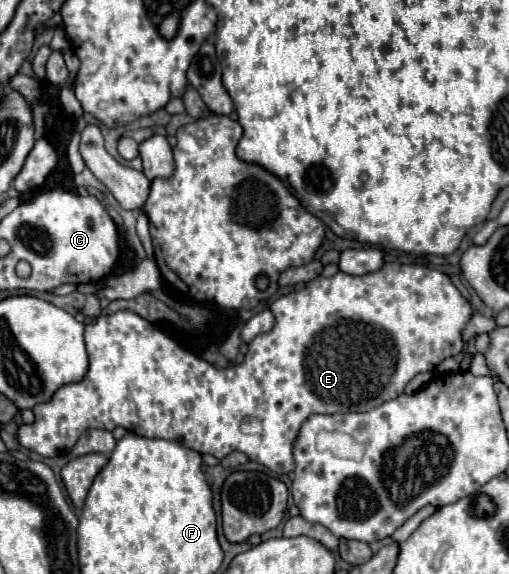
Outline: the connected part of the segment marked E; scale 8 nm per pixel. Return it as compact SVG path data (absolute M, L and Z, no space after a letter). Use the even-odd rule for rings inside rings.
M388 262L384 264L380 270L364 274L364 276L348 276L344 272L338 272L330 278L326 276L318 276L314 280L310 280L306 284L306 288L298 290L298 292L290 292L286 296L280 296L270 310L276 316L276 324L270 332L256 336L250 342L250 350L244 356L242 364L236 364L234 368L222 368L216 370L212 364L208 364L206 360L194 356L192 352L180 348L170 336L166 336L162 330L158 330L154 324L146 322L144 318L140 318L138 314L130 312L130 310L120 310L108 316L100 316L94 324L86 326L86 352L88 352L88 372L84 374L82 380L78 382L70 382L60 386L54 396L48 402L36 404L34 406L34 416L36 420L32 424L22 424L18 428L18 444L38 452L40 456L52 456L52 450L64 450L64 448L72 448L76 444L76 440L80 438L80 434L86 428L106 428L112 430L114 426L122 426L128 432L134 430L134 434L144 436L144 438L164 438L164 440L178 440L184 446L200 452L200 454L214 454L216 458L224 458L226 454L240 450L244 452L250 460L260 462L262 466L270 468L276 474L288 474L294 470L294 442L298 438L300 432L300 424L312 416L312 414L346 414L346 412L368 412L372 408L382 406L388 400L394 400L396 396L402 394L404 386L420 372L430 372L434 370L444 358L448 356L456 356L464 350L464 338L462 338L462 330L468 326L468 322L472 320L472 306L464 300L464 296L460 294L460 290L456 290L456 286L452 284L450 276L446 276L444 272L438 272L434 268L426 268L426 266L414 266L414 264L396 264L396 262ZM250 418L256 418L258 424L254 426L246 426L244 422L248 422Z

